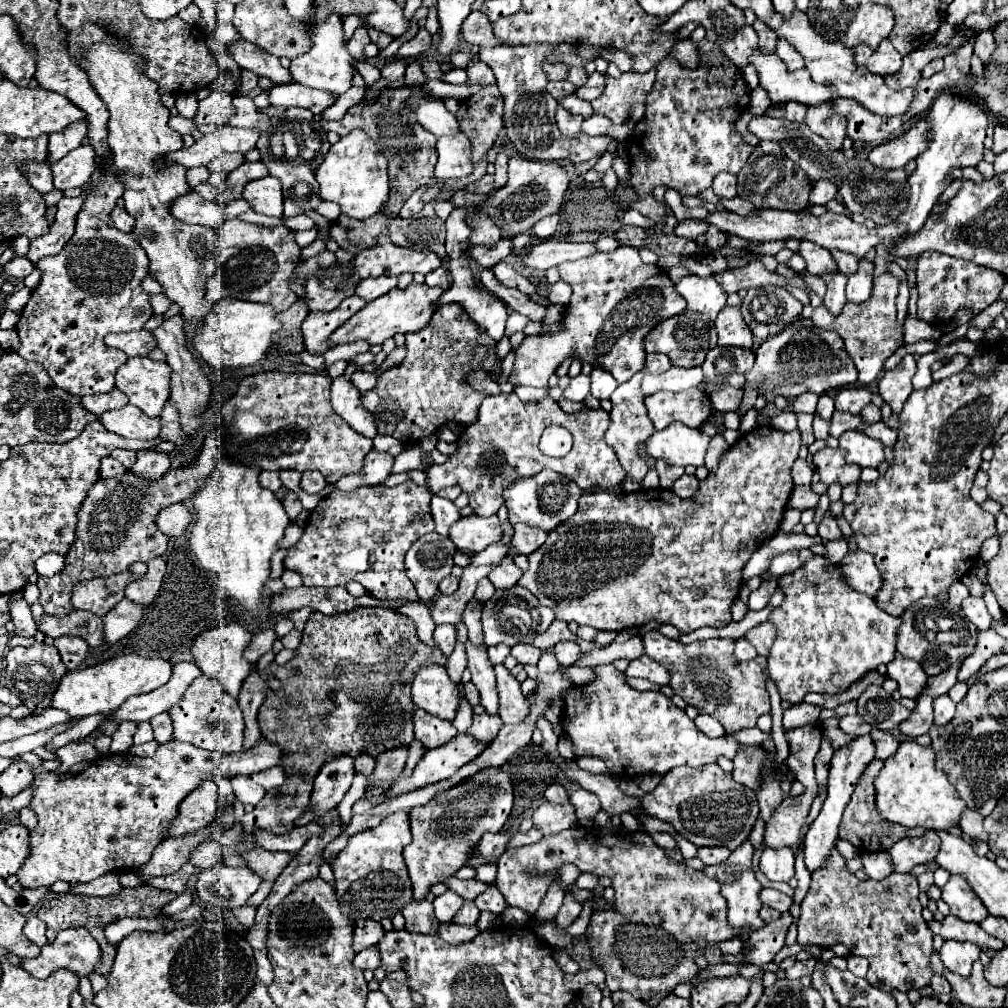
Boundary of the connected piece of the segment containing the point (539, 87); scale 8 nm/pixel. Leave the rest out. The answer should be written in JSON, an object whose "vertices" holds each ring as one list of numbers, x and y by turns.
{"vertices":[[526,45,526,47,482,47,478,51,478,59,488,63,498,79,498,89,504,99,504,127,508,133,508,139,514,143,518,153,526,159,538,159,538,161,560,161,568,159,572,163,584,163,590,159,598,159,608,145,614,141,610,137,590,137,586,133,580,133,572,139,562,137,558,131,558,125,554,121,554,113,558,107,558,101,554,97,536,97,538,93,546,93,546,75,540,69,540,63,546,61,546,55,550,51,562,51,568,53,570,45]]}

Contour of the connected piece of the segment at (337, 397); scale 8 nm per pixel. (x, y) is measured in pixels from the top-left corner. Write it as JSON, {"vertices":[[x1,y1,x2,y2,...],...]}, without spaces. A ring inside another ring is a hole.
{"vertices":[[344,377,332,381,332,407,360,435,368,439,374,439,378,435,374,425,374,415,364,409,358,389,352,383,348,383]]}

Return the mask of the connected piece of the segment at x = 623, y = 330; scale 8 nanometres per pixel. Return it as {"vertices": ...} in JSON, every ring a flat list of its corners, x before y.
{"vertices":[[620,245,610,253,596,253,586,259,562,263,558,265,558,269,560,269,560,279,572,285,572,301,566,305,562,313,564,317,562,325,556,333,534,335,522,341,522,345,516,351,514,369,508,379,512,385,548,387,548,379,558,369,558,365,576,353,582,363,606,369,608,373,612,373,616,381,628,381,634,373,644,369,644,361,646,361,644,339,650,333,650,329,654,329,654,325,686,309,686,301,682,301,682,297,678,297,678,293,674,291,674,283,670,281,670,277,656,265,644,263,638,255,638,249,628,245]]}

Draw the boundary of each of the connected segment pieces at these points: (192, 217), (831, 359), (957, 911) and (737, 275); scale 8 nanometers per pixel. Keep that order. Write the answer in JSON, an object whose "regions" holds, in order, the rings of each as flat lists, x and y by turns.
{"regions":[[[190,191,182,197,178,197,172,205,172,215,184,223,190,225,204,225,204,227,220,227,224,223,222,219,224,207,220,203,204,201,196,191]],[[802,317,796,323,788,325,782,333,764,341,756,349,754,367,750,369,750,373,746,373,746,385,756,383,760,395,768,401,774,401,776,397,794,399,806,391,816,393,816,387,818,395,822,395,830,389,854,385,856,381,858,379,854,363,850,361,838,333,822,331,810,319]],[[952,875,948,879,948,883,942,887,942,901,950,907,950,913,960,917,962,921,980,923,988,915,982,901,974,897,972,889,966,885,966,879,962,877]],[[750,261,746,267,740,269,726,269,724,273,716,273,714,279,722,285,726,293,738,293,740,289,776,285,786,287,788,279,784,279,778,271,768,271,762,261]]]}

